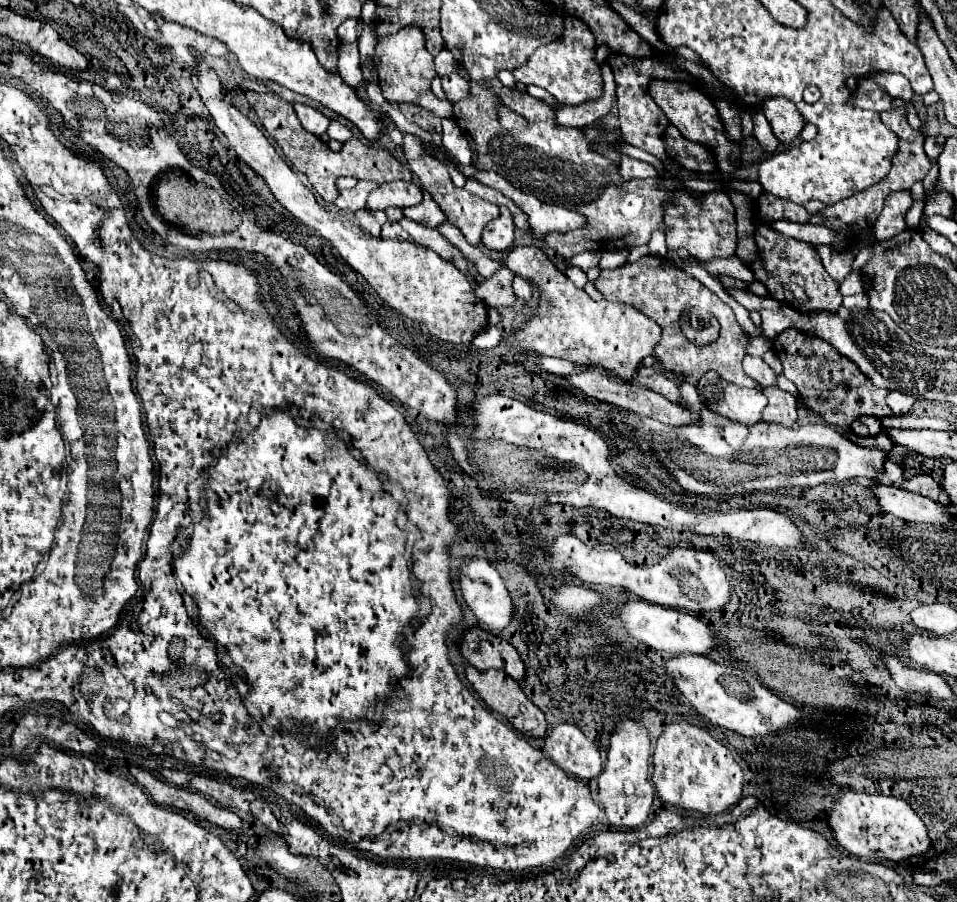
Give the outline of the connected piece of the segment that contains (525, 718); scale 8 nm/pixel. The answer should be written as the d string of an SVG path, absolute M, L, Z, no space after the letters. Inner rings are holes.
M464 664L464 672L466 672L466 678L468 682L474 686L474 690L478 692L478 696L488 704L490 710L502 714L504 718L508 718L508 722L518 730L522 732L524 736L528 738L544 738L546 734L546 720L544 720L544 714L538 706L534 706L526 694L522 692L520 684L514 680L514 678L508 678L508 674L504 674L502 670L486 670L486 672L478 672L474 666L470 664Z

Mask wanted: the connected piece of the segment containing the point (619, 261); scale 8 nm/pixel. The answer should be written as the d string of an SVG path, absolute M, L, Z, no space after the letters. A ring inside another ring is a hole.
M608 250L608 252L602 254L602 260L600 260L598 268L600 268L600 270L620 268L620 266L626 262L626 256L628 256L626 250Z

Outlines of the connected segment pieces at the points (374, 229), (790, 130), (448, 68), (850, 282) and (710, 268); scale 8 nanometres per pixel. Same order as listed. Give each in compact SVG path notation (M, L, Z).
M360 210L360 212L356 212L356 220L358 220L358 224L360 224L360 228L364 230L364 232L368 232L368 234L372 234L374 238L376 236L380 236L380 224L366 212L366 210Z
M770 98L768 102L762 104L762 112L772 126L774 136L780 142L796 140L806 124L806 120L798 112L796 104L792 104L790 100L784 100L784 98Z
M442 48L442 52L434 58L434 62L436 62L436 72L438 72L440 76L452 74L452 72L458 70L458 64L456 64L456 60L452 58L452 54L448 52L448 48Z
M850 272L847 278L840 284L842 296L849 296L864 292L862 276L856 272Z
M732 256L732 258L716 258L716 260L710 260L710 262L704 262L704 270L710 274L710 276L732 276L732 278L738 278L738 280L744 280L744 282L754 282L754 274L752 270L740 262L738 256Z

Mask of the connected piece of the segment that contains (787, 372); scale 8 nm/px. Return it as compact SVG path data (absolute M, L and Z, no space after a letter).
M784 330L773 341L773 350L784 366L784 376L796 384L804 404L820 414L828 424L848 428L858 416L876 414L878 418L892 418L894 412L886 404L888 390L876 388L868 374L864 374L850 358L842 356L822 338L804 338L796 330Z

